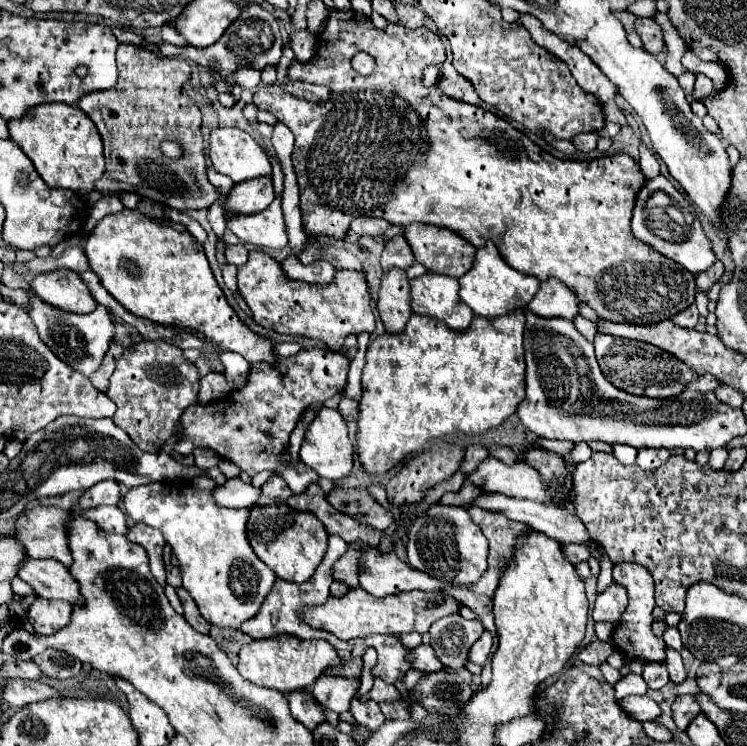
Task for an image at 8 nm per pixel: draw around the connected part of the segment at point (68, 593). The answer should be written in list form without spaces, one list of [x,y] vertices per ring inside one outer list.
[[[25,558],[19,574],[21,580],[33,586],[33,590],[47,600],[67,600],[67,602],[81,602],[79,584],[73,580],[69,570],[57,560],[35,560]]]

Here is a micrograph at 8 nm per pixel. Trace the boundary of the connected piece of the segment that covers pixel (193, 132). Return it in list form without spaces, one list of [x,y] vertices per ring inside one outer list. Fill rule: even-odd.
[[[119,44],[117,68],[119,82],[115,88],[91,92],[79,102],[79,108],[95,122],[105,146],[107,166],[95,188],[107,192],[109,180],[115,182],[109,184],[111,190],[135,192],[179,212],[209,210],[221,200],[221,192],[207,180],[201,112],[193,100],[181,92],[183,84],[191,78],[189,62],[179,58],[157,58],[141,46]],[[165,140],[177,140],[181,144],[183,154],[179,160],[165,158],[161,152]],[[199,176],[205,176],[205,184],[199,182]]]

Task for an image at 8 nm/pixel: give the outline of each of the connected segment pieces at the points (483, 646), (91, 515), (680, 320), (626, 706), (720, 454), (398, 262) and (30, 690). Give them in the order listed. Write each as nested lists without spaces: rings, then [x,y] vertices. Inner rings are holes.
[[[483,632],[481,638],[473,644],[473,648],[469,650],[469,662],[475,662],[475,664],[485,664],[487,656],[491,654],[491,646],[493,646],[493,638],[489,632]]]
[[[97,506],[93,510],[81,510],[81,514],[87,516],[89,520],[95,520],[103,532],[115,534],[129,532],[129,520],[119,506]]]
[[[693,304],[685,312],[679,312],[677,316],[673,316],[673,324],[677,324],[679,328],[695,328],[697,318],[699,318],[699,312],[697,312],[697,308]]]
[[[627,696],[619,704],[627,712],[627,716],[631,716],[633,720],[639,720],[639,722],[643,722],[643,720],[653,722],[661,716],[659,704],[649,696]]]
[[[718,448],[710,453],[709,464],[713,469],[723,468],[728,457],[728,451],[724,448]],[[724,450],[724,451],[722,451]]]
[[[397,234],[385,244],[385,250],[381,254],[381,268],[383,272],[389,272],[391,268],[401,268],[407,270],[415,262],[415,256],[409,248],[409,242],[405,240],[403,234]]]
[[[9,680],[3,698],[9,704],[15,706],[27,706],[31,702],[39,702],[39,700],[49,700],[49,698],[59,698],[61,692],[57,692],[55,688],[37,682],[37,680]]]

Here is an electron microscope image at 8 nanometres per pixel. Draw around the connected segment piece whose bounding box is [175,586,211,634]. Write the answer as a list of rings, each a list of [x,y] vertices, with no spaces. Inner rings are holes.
[[[179,586],[179,588],[175,588],[177,590],[177,596],[179,596],[179,600],[181,600],[181,604],[183,604],[183,608],[185,608],[185,620],[197,630],[197,632],[201,632],[201,634],[209,634],[209,628],[211,628],[211,624],[199,614],[199,610],[197,610],[197,606],[195,606],[195,602],[193,602],[193,598],[189,596],[189,592],[185,592],[185,588],[183,586]]]

